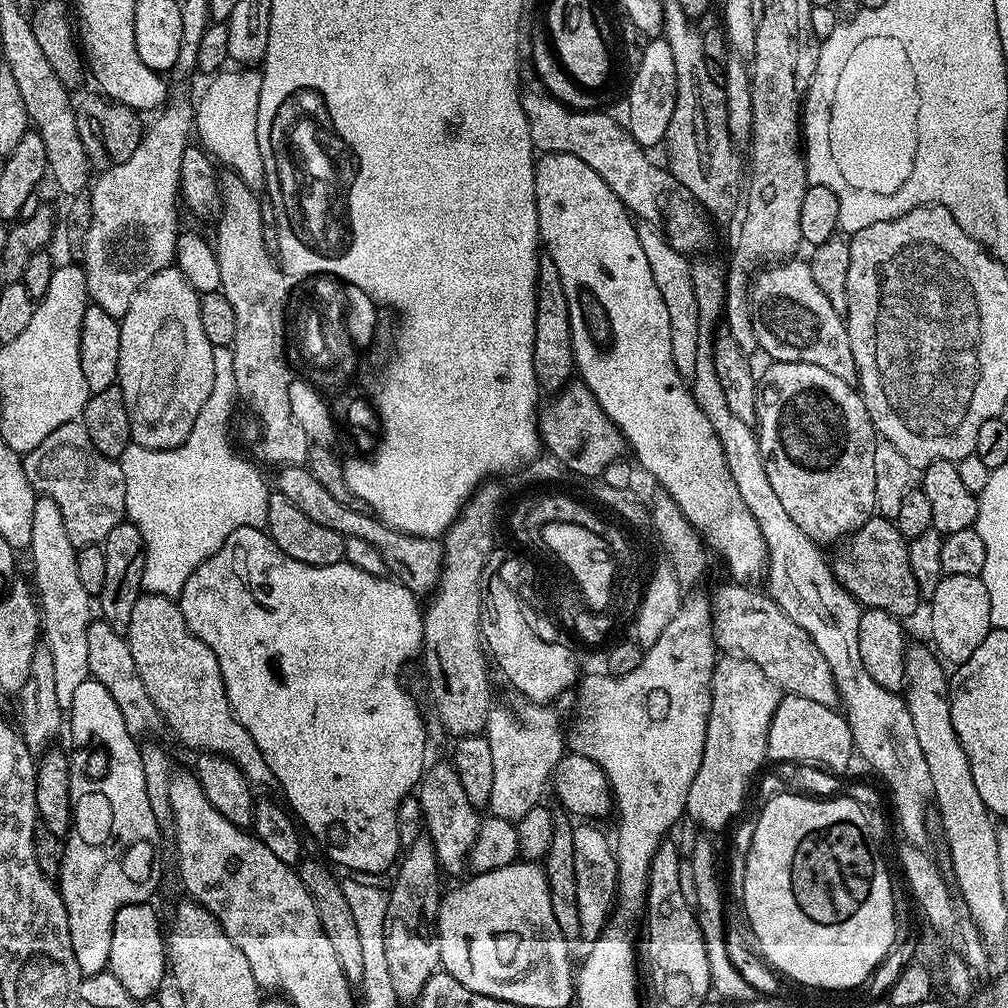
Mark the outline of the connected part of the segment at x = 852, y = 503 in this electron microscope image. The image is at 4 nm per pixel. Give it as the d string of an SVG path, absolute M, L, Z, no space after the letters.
M772 362L767 365L769 368L759 373L756 386L756 441L760 444L762 462L766 466L766 478L770 478L770 486L778 493L782 501L782 507L790 518L801 528L811 540L823 542L823 540L840 540L851 537L852 533L870 519L876 512L876 499L874 498L874 450L878 443L878 433L872 426L872 419L866 410L864 400L860 397L859 391L853 385L842 382L842 378L834 378L830 370L822 370L822 366L810 366L798 362Z

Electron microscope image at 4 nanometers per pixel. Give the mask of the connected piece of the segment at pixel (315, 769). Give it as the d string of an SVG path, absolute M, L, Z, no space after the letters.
M264 528L234 530L234 534L226 538L224 545L212 557L202 562L198 570L194 570L194 574L190 574L178 598L180 609L190 630L198 638L202 638L202 642L206 642L210 650L214 650L214 658L218 658L218 666L224 679L224 689L228 695L228 705L232 708L232 715L250 734L266 766L270 766L273 781L277 785L280 783L280 788L288 799L287 807L291 815L303 825L306 832L308 827L309 834L324 847L323 855L333 865L341 864L342 867L349 868L352 871L349 873L352 874L384 872L392 863L392 867L397 863L402 852L398 822L400 804L407 796L413 795L421 776L426 771L424 755L428 752L428 732L424 729L424 720L420 717L420 708L416 705L415 698L404 689L399 676L400 667L411 656L419 657L424 647L424 617L421 605L416 605L416 600L414 593L395 579L387 575L366 574L366 570L358 570L347 562L330 566L314 566L306 562L298 562L287 556L272 541Z

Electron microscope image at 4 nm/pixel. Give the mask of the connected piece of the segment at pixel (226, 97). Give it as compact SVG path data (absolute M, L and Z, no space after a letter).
M221 70L209 79L212 81L209 82L204 97L195 105L194 132L195 135L200 135L205 153L211 154L221 165L224 163L223 167L238 178L242 178L242 182L246 182L246 186L250 186L253 190L260 190L266 184L262 150L258 146L258 98L262 94L262 75L256 70L228 71Z

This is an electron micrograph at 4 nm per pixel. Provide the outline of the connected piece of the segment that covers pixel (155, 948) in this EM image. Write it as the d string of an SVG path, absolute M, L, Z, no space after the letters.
M148 902L143 904L127 904L126 906L122 906L122 910L118 910L118 914L114 918L114 930L112 931L112 937L110 938L110 958L108 959L108 968L114 974L114 978L118 978L118 982L122 982L122 986L126 990L126 994L128 996L133 996L135 1000L141 1002L155 997L157 993L160 992L158 990L163 986L164 976L166 980L166 973L170 968L170 959L166 951L166 936L163 931L160 933L160 916L154 909L151 908L150 905L151 903Z

